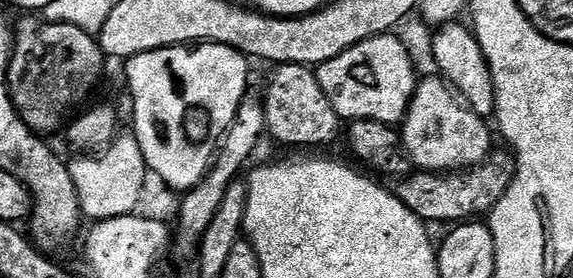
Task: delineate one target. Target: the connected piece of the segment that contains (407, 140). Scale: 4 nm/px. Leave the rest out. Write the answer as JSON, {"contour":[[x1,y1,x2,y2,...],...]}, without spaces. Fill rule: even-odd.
{"contour":[[437,75,430,76,419,83,410,100,410,108,406,111,406,119,400,125,402,144,410,155,410,163,415,169,423,172,460,172,473,169,482,163,492,151,490,145,490,128,483,117,467,108,461,99,456,98,445,80]]}

